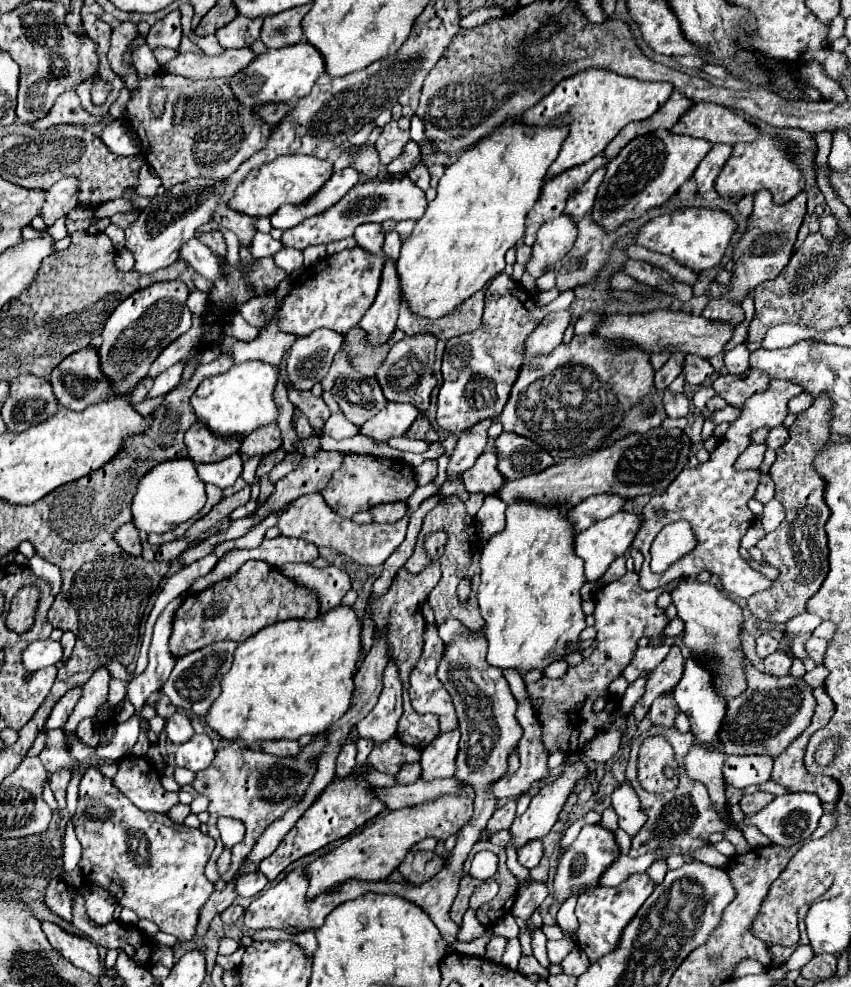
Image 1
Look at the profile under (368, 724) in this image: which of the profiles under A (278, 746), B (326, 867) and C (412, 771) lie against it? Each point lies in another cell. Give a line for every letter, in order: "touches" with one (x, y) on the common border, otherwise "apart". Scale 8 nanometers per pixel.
A: apart
B: apart
C: apart

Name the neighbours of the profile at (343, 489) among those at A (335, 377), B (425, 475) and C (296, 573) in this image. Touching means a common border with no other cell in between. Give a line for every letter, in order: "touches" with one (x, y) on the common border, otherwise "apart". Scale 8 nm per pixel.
A: apart
B: touches (414, 475)
C: apart

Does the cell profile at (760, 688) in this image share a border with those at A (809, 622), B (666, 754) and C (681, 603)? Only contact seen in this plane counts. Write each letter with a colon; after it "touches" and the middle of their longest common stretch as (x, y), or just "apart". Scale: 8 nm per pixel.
A: apart
B: apart
C: touches (745, 679)

